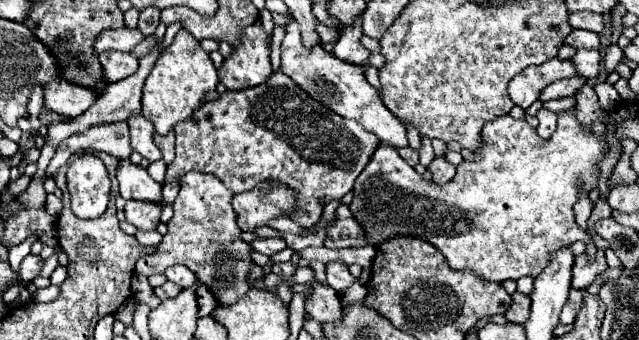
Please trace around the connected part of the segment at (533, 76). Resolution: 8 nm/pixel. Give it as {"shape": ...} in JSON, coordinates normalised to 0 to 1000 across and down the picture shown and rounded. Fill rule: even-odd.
{"shape":[[[864,171],[845,194],[820,200],[798,247],[795,247],[795,282],[804,294],[804,306],[826,318],[833,300],[839,300],[848,276],[848,265],[879,229],[901,224],[898,188],[892,176],[873,176]]]}

